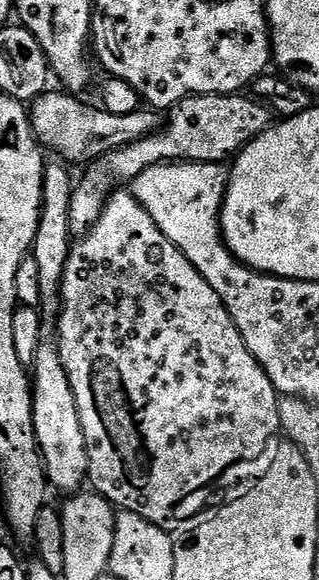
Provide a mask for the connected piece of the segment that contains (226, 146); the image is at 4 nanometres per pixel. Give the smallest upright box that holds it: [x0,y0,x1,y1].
[70,94,274,238]

